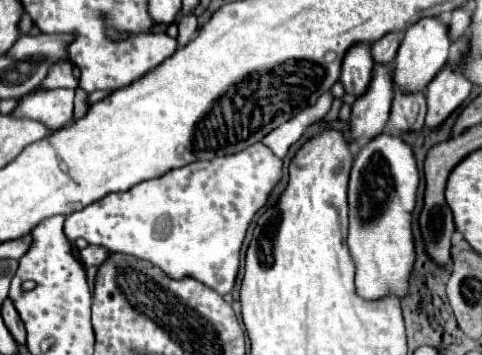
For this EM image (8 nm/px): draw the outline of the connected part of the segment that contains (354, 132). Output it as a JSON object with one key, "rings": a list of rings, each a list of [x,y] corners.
{"rings":[[[375,65],[369,91],[361,95],[349,117],[349,133],[353,141],[369,141],[381,135],[389,121],[393,101],[393,69],[391,65]]]}

